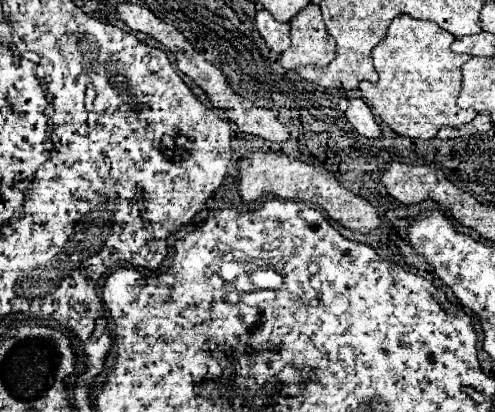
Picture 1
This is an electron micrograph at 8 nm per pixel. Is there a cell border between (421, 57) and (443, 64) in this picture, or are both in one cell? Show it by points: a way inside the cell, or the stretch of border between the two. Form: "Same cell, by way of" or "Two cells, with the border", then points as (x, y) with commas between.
Same cell, by way of (430, 65)

